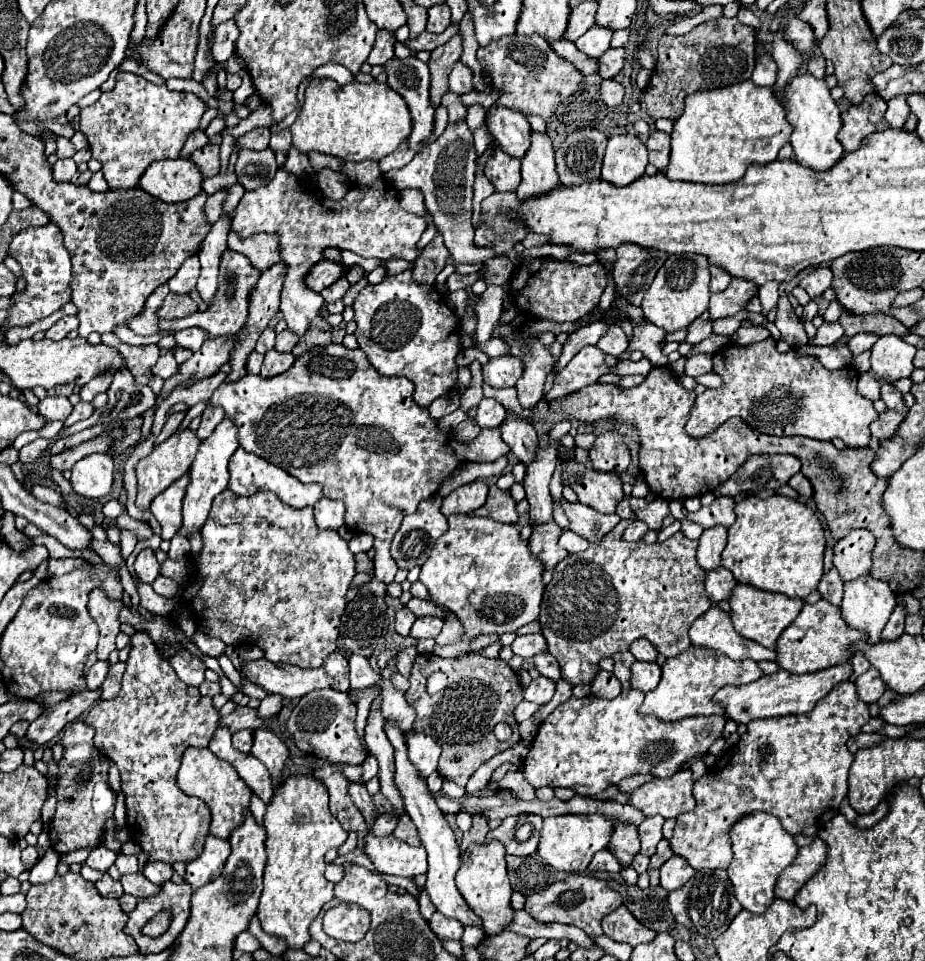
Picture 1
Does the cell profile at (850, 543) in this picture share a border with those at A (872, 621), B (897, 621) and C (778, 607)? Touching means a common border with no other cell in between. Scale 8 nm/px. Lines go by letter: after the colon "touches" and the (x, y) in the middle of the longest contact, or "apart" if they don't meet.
A: touches (857, 577)
B: apart
C: apart

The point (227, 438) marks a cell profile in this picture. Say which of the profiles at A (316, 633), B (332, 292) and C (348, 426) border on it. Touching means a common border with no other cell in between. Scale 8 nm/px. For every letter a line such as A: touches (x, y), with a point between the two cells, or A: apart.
A: touches (211, 507)
B: apart
C: touches (236, 429)

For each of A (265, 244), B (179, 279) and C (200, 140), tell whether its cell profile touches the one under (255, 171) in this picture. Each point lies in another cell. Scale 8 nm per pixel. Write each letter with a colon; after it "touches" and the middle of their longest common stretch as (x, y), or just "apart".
A: apart
B: apart
C: apart

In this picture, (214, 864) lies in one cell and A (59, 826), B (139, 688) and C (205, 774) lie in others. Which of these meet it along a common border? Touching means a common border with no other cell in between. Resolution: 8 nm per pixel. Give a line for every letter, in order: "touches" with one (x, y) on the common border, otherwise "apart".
A: apart
B: touches (201, 851)
C: touches (218, 836)

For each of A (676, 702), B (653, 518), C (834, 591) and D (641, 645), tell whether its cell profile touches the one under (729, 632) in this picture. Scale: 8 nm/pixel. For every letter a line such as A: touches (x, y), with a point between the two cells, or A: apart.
A: touches (724, 654)
B: apart
C: apart
D: apart

